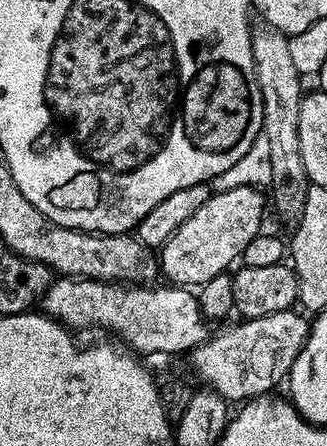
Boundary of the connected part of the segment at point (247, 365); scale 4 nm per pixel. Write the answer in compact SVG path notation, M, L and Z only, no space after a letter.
M295 309L276 311L260 318L243 319L223 332L211 335L199 348L189 353L193 375L203 380L207 389L218 392L227 402L245 402L271 393L281 379L289 375L292 362L303 348L309 332L309 319Z

